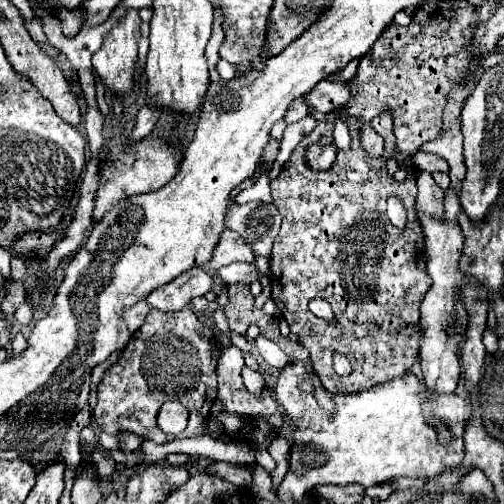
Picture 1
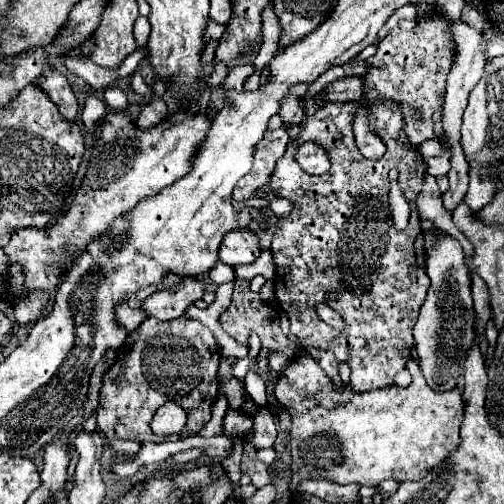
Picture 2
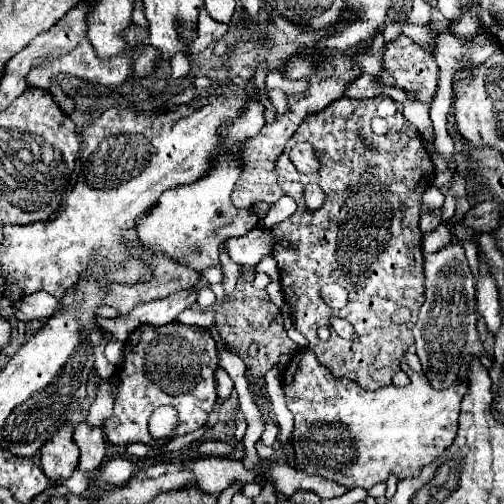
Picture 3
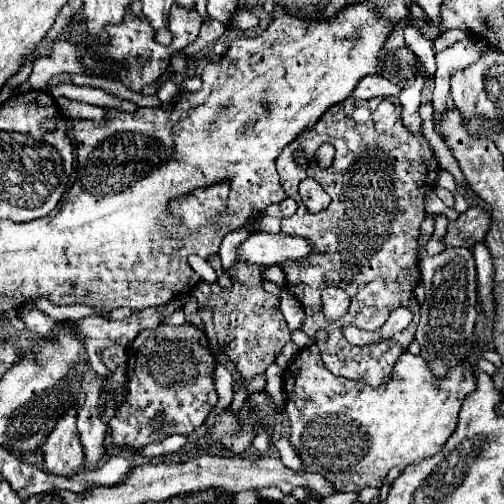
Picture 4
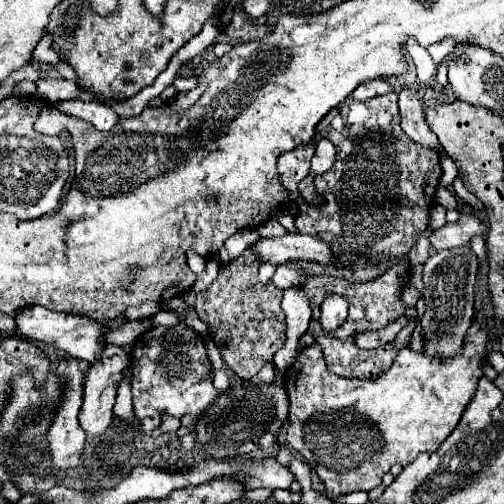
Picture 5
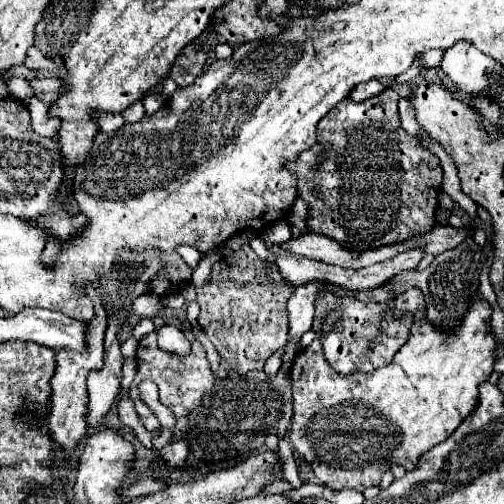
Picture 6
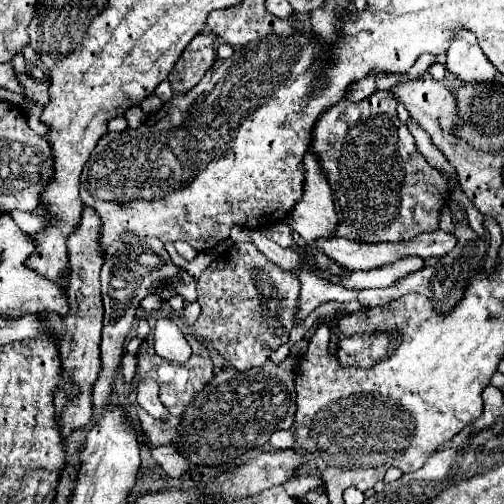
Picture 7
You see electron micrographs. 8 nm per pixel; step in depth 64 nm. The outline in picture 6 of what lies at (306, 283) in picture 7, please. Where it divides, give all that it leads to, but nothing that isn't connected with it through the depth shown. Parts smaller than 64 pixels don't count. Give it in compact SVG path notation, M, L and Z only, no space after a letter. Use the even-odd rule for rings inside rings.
M318 280L308 282L304 286L298 286L292 296L286 302L288 308L288 344L282 354L282 368L290 368L298 350L300 350L300 336L312 328L312 318L314 318L314 300L318 294Z

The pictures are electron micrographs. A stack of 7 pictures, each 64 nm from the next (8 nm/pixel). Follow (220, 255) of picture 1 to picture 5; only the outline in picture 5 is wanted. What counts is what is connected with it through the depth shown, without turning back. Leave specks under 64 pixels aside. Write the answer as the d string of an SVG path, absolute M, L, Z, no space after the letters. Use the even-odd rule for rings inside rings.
M284 234L278 238L260 238L250 246L260 262L284 264L290 260L312 260L320 264L334 264L332 250L326 242L306 234Z

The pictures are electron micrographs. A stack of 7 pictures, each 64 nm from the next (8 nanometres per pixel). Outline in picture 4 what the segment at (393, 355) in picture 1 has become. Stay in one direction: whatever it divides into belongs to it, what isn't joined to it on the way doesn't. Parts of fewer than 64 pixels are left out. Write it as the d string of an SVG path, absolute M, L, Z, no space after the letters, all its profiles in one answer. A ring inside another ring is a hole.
M348 98L336 104L336 108L328 108L328 112L324 112L324 116L320 116L320 120L300 136L300 140L288 144L288 148L284 148L276 158L280 184L284 192L298 202L296 214L282 220L282 234L304 236L304 240L312 244L312 256L280 264L286 274L286 290L304 308L300 330L312 340L318 328L328 330L328 340L320 344L326 368L334 376L360 380L372 388L378 388L388 380L388 376L392 376L398 356L404 354L414 340L420 316L420 304L414 294L420 282L420 222L426 214L424 198L436 186L440 170L428 142L404 128L400 112L402 108L396 98ZM324 142L332 144L336 150L328 168L316 166L316 152ZM294 150L306 152L310 158L308 170L302 170L294 162ZM296 170L302 170L302 174L298 176ZM308 176L316 178L330 196L330 206L316 214L308 212L298 194L298 184ZM326 286L342 286L342 290L350 294L348 314L338 324L326 320L322 312L320 292ZM400 306L410 308L414 320L408 328L388 340L368 346L352 346L340 332L344 324L376 332L384 326L390 312Z

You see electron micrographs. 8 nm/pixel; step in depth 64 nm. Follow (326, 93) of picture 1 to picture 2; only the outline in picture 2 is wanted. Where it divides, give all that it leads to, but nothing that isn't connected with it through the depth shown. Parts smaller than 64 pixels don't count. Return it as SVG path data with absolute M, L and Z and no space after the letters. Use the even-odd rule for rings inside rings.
M346 76L340 78L332 84L326 86L328 88L328 96L324 96L324 104L326 102L358 102L362 98L362 78L356 76Z

